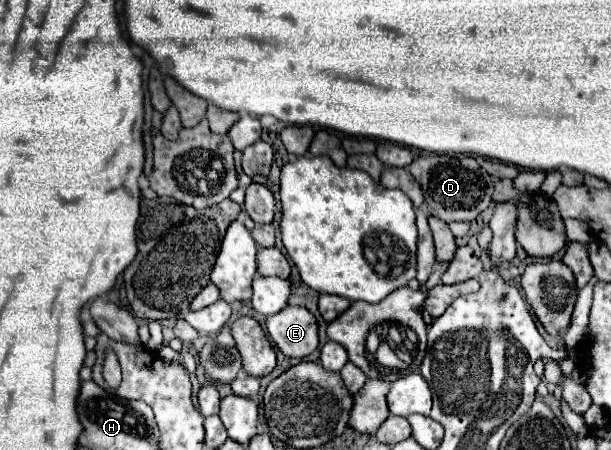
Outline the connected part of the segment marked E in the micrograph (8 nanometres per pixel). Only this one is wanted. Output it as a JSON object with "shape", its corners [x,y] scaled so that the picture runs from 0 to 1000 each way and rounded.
{"shape":[[[465,682],[435,709],[435,736],[448,767],[468,789],[498,798],[520,771],[517,704],[501,682]]]}

